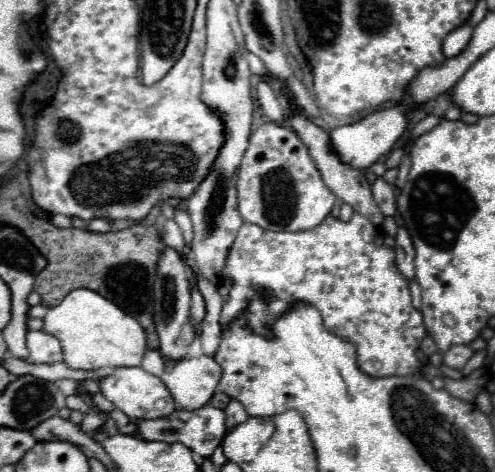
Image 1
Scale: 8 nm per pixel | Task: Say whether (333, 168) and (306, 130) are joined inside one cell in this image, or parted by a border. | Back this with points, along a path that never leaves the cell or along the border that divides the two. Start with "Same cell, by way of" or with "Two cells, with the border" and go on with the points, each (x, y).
Same cell, by way of (317, 151)

